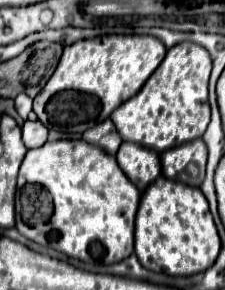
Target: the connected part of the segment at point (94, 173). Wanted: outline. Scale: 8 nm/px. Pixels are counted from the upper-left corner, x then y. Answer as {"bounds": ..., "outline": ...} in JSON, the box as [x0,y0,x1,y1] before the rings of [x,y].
{"bounds":[17,139,140,263],"outline":[[[62,139],[48,141],[38,149],[28,149],[20,173],[17,178],[17,190],[20,187],[20,203],[22,203],[22,219],[40,227],[42,235],[48,243],[66,253],[68,257],[76,257],[88,263],[118,263],[132,255],[134,251],[134,217],[140,201],[140,191],[116,165],[116,157],[104,153],[100,147],[90,145],[82,139]]]}

